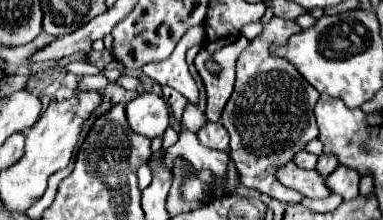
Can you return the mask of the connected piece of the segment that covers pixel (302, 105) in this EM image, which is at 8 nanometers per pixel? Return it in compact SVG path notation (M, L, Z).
M273 16L271 22L265 24L263 34L253 38L237 60L235 90L227 100L221 116L221 124L231 136L229 156L239 170L241 184L285 204L299 204L303 200L303 194L277 184L275 174L281 166L291 162L299 150L303 150L311 140L319 136L319 128L313 116L319 94L287 58L271 56L269 46L273 42L287 44L289 38L301 30L303 28L295 20L277 16Z

